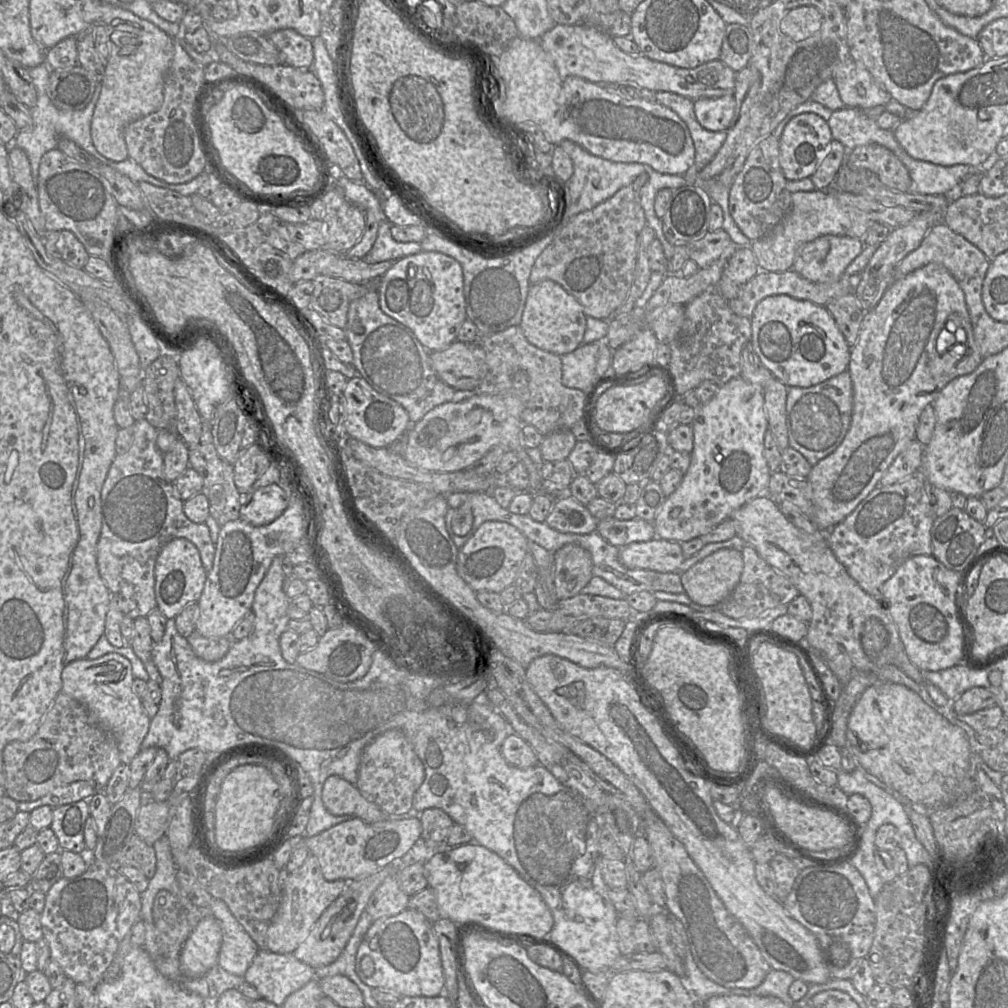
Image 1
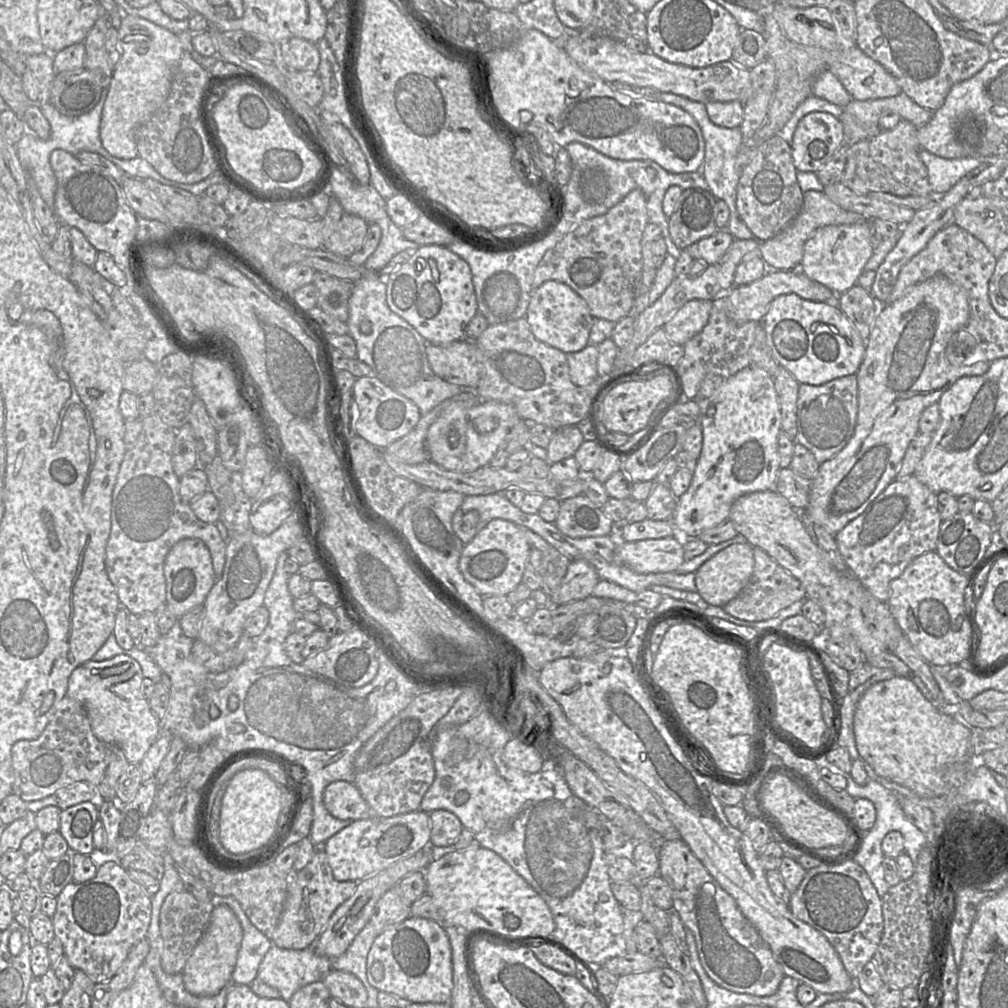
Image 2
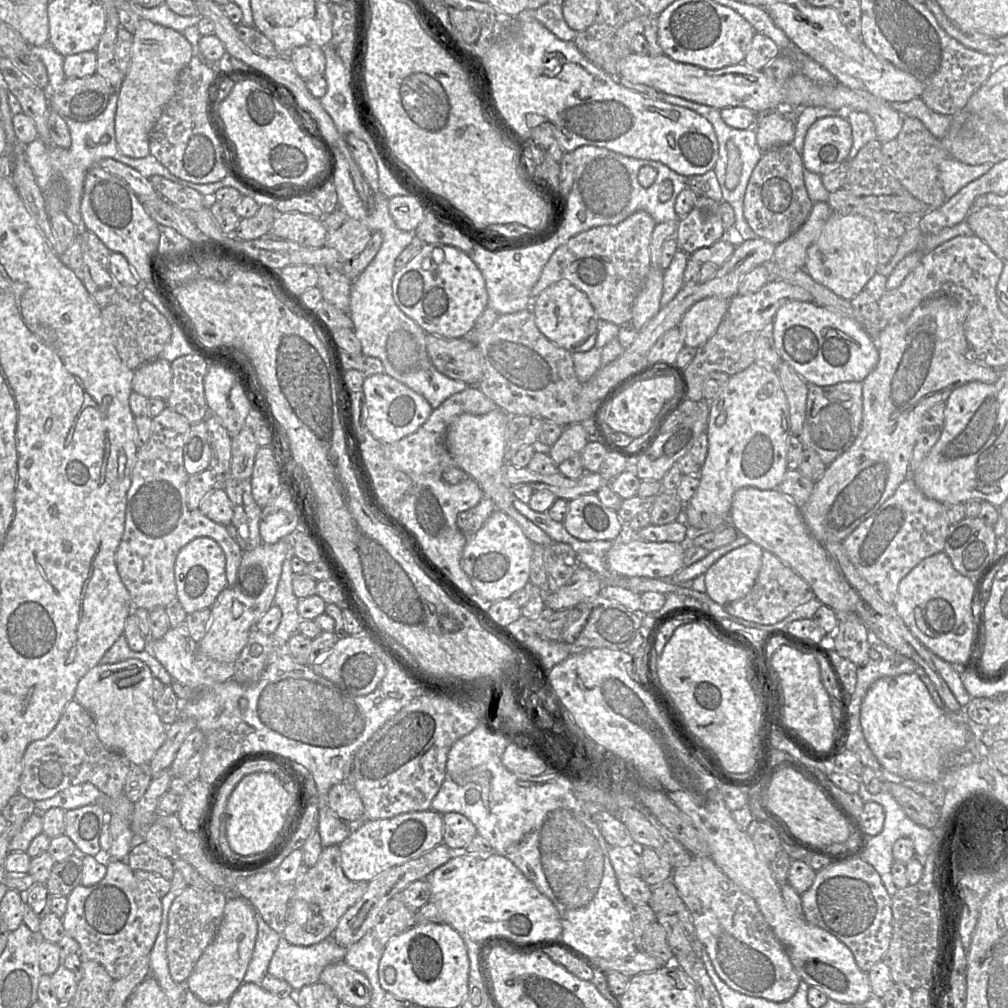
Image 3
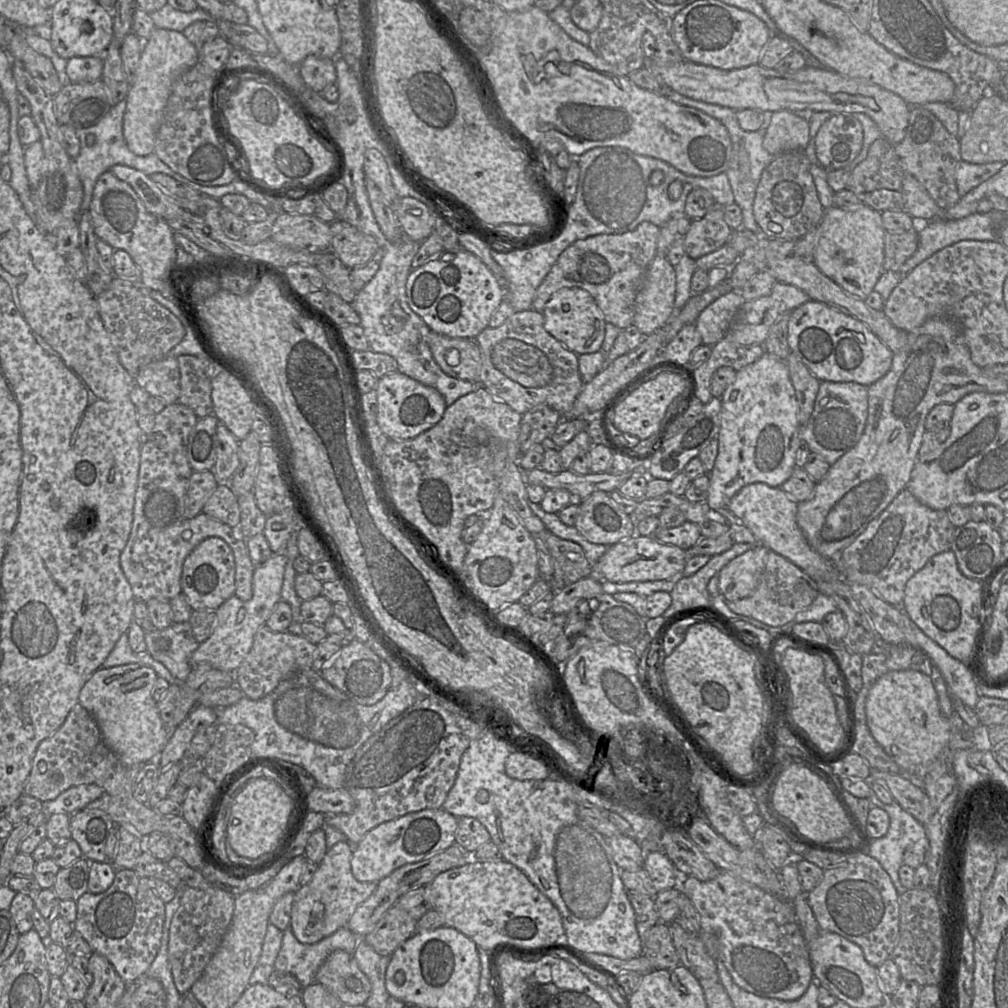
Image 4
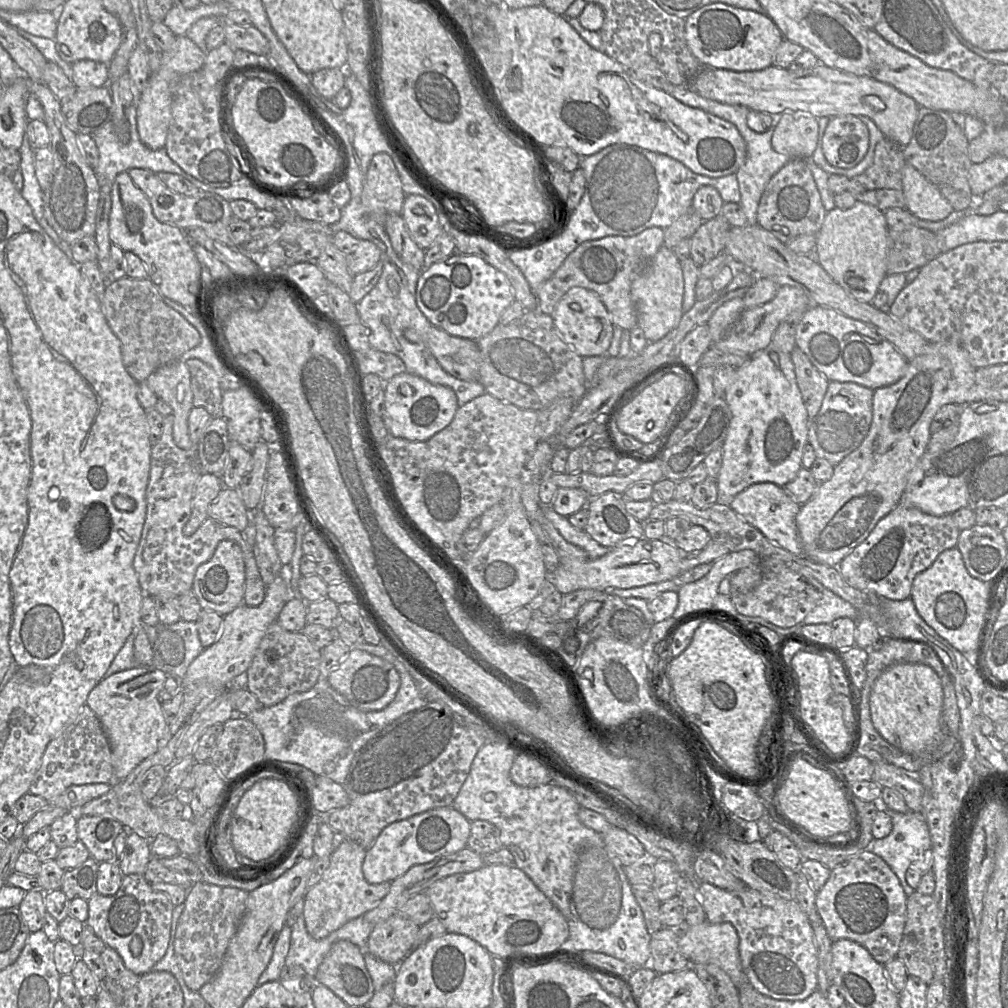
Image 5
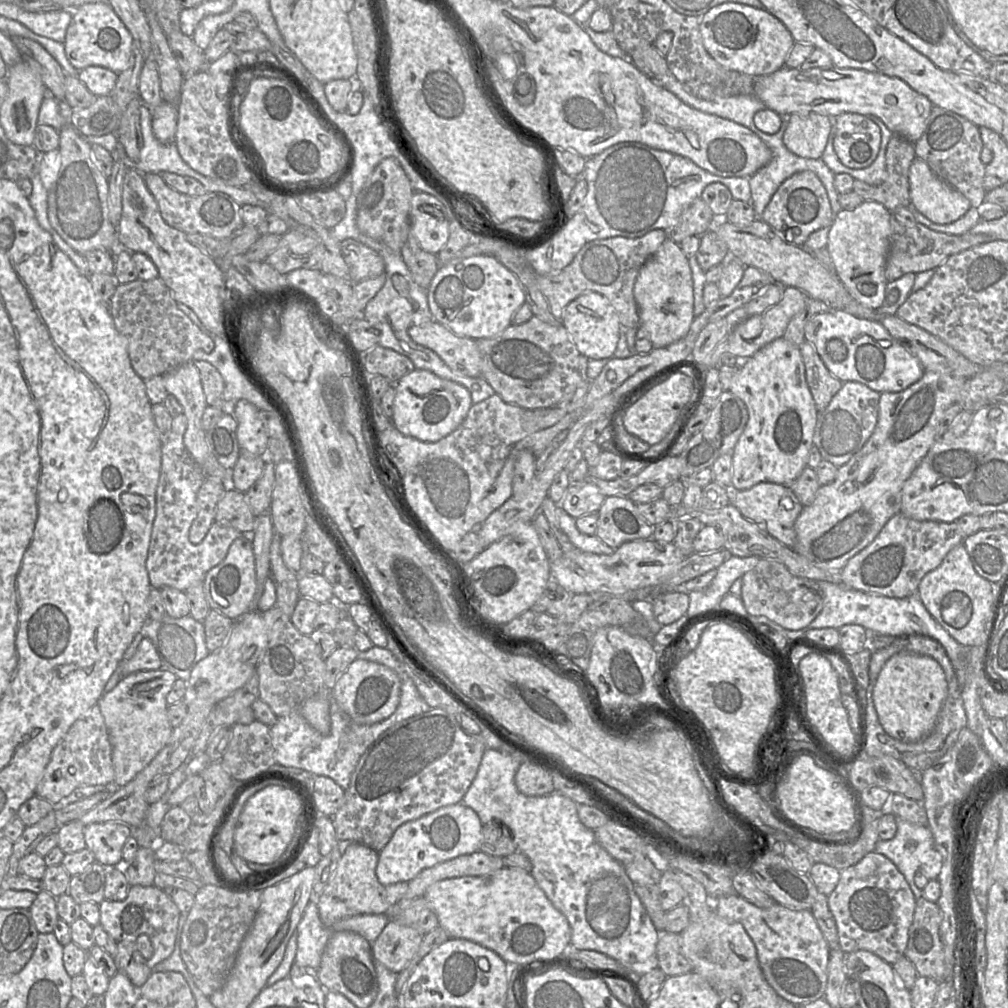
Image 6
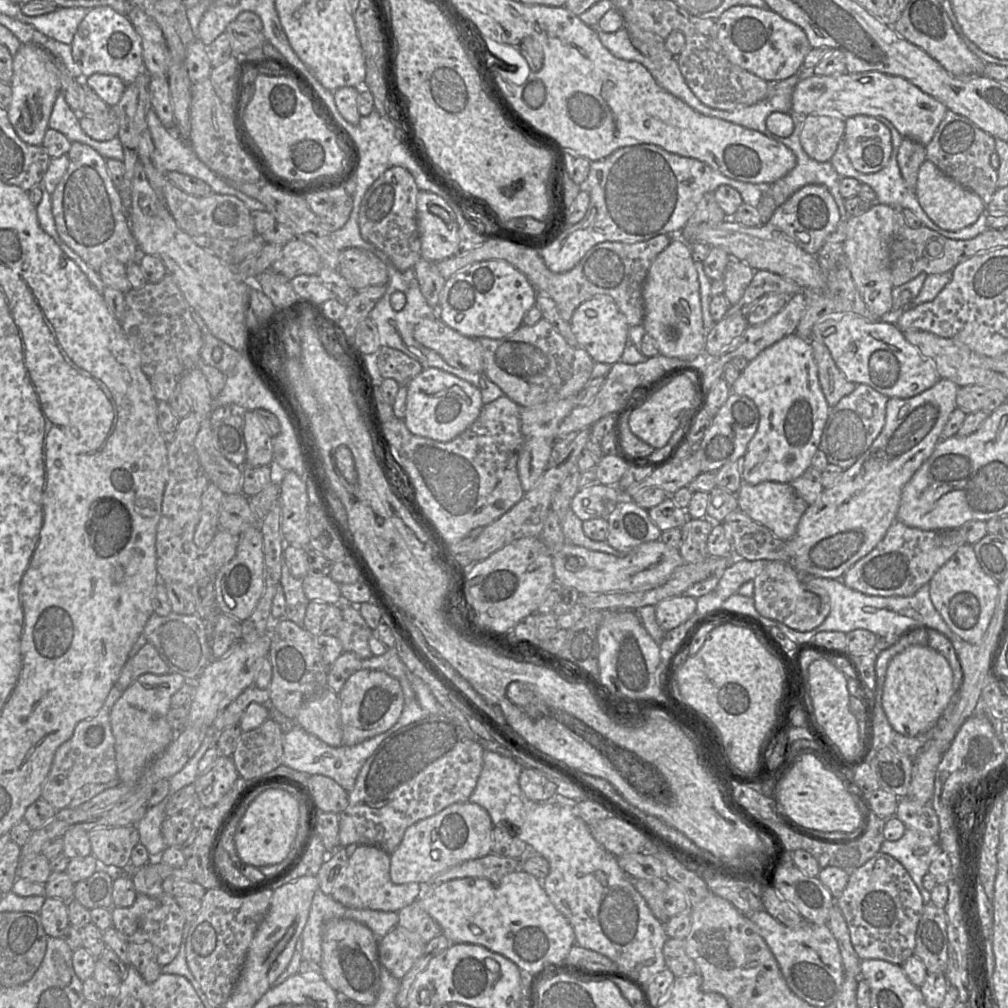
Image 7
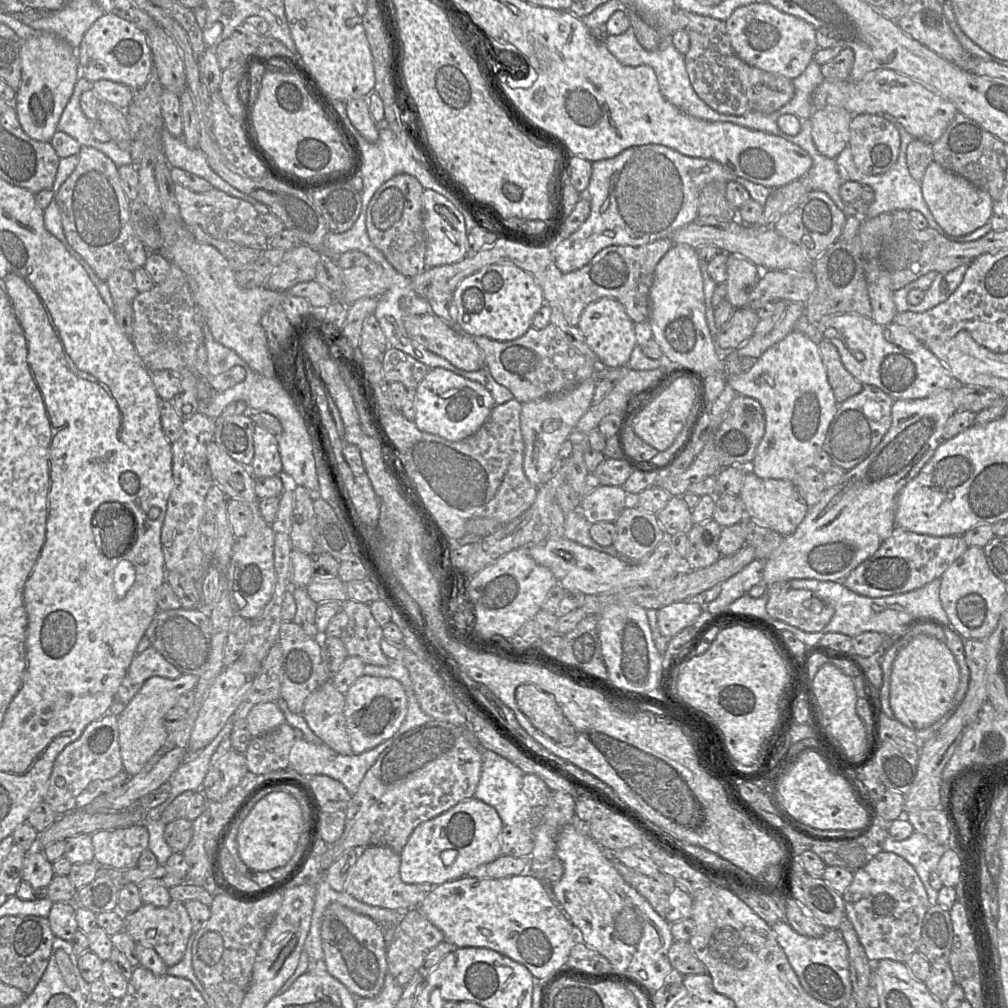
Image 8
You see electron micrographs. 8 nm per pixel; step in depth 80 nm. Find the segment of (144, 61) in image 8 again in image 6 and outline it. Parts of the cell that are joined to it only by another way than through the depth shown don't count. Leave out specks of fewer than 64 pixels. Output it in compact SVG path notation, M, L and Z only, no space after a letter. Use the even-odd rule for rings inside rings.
M108 2L87 3L74 9L63 44L67 59L77 70L101 66L118 74L131 66L133 37Z

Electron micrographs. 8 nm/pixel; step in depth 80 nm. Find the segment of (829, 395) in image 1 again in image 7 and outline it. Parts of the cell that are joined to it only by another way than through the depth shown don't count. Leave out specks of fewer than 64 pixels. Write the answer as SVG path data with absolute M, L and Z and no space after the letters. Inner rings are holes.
M858 384L853 392L844 396L835 406L830 407L818 447L826 455L828 463L837 465L843 470L848 469L870 448L884 427L888 399L872 387Z

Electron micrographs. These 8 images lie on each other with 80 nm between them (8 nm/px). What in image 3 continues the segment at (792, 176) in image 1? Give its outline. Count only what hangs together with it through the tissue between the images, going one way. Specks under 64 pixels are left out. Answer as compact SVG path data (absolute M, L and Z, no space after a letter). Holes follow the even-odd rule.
M845 113L816 120L807 130L800 152L804 169L819 175L847 160L853 144Z

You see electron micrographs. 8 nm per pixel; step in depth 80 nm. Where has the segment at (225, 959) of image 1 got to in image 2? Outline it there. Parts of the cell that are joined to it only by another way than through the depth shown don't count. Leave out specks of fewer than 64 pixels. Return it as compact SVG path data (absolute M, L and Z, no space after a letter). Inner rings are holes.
M212 894L209 902L214 906L228 905L242 926L243 938L232 974L232 980L235 984L249 986L257 978L259 966L273 943L252 925L238 901L232 896Z

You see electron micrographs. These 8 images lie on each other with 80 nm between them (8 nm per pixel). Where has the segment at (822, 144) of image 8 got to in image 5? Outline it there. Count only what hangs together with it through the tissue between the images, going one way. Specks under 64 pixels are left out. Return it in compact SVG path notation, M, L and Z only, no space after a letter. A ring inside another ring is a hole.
M782 113L774 128L771 146L791 159L810 160L817 148L818 118L806 113Z

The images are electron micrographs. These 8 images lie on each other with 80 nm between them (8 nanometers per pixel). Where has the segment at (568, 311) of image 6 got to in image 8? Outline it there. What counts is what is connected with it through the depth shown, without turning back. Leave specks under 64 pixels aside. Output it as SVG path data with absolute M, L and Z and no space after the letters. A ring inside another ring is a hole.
M602 298L589 304L581 313L577 328L587 345L596 354L602 367L616 368L625 366L636 345L635 323L629 318L620 302L613 298Z

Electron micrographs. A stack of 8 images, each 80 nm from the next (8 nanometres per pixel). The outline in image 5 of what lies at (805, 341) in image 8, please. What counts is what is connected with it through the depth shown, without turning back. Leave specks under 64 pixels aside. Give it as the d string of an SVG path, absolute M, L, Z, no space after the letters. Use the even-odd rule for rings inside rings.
M765 348L750 355L750 359L737 368L735 378L725 391L724 400L732 418L721 446L722 465L715 479L718 490L716 503L729 505L738 493L755 483L770 482L783 487L792 481L802 467L803 448L808 443L809 417L797 385L790 353Z

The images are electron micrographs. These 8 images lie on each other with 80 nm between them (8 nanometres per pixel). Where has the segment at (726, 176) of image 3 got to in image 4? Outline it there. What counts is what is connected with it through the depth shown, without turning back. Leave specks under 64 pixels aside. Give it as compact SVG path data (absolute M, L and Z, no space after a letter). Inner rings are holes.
M671 88L669 90L663 90L663 89L655 89L655 90L669 95L669 97L665 98L676 104L691 107L704 112L705 114L721 122L726 127L731 139L732 150L729 166L725 171L725 174L731 185L731 189L734 195L734 202L739 206L742 212L743 217L742 229L749 230L750 232L757 235L763 235L754 219L753 203L756 188L761 178L762 172L774 158L774 155L770 154L763 147L763 139L765 136L765 132L770 124L771 119L770 116L773 115L773 112L763 112L764 121L760 129L756 131L746 131L740 127L736 117L737 111L735 110L688 98L686 96L677 93Z

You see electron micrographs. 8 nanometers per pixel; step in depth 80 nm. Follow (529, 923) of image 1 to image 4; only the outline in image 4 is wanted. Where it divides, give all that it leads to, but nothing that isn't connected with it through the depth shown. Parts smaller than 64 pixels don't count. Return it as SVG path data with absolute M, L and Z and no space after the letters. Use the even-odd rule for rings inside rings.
M478 860L439 874L428 886L431 907L442 917L445 926L470 938L479 949L495 954L507 946L525 950L544 948L554 942L567 944L562 919L554 904L512 863L501 860Z

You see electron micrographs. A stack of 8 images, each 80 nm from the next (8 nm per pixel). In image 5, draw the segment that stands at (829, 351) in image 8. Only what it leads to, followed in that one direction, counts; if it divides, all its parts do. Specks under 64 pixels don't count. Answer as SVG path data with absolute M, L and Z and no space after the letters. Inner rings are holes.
M795 346L790 356L808 417L812 419L821 407L829 380L811 363L799 347Z

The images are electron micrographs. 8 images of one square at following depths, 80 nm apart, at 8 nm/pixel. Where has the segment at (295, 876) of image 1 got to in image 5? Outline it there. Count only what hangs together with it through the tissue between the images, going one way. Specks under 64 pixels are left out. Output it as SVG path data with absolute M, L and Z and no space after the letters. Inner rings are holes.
M345 839L329 856L330 864L321 880L307 889L303 898L303 917L308 934L315 940L326 938L347 922L376 908L389 893L390 883L369 884L362 873L366 849Z

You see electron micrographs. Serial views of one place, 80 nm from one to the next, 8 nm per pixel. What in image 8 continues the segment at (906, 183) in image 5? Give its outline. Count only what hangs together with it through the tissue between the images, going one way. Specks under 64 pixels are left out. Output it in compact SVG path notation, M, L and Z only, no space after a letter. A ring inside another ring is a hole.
M932 161L920 182L923 198L936 222L949 234L963 236L985 225L994 215L994 200L966 178L947 171Z

